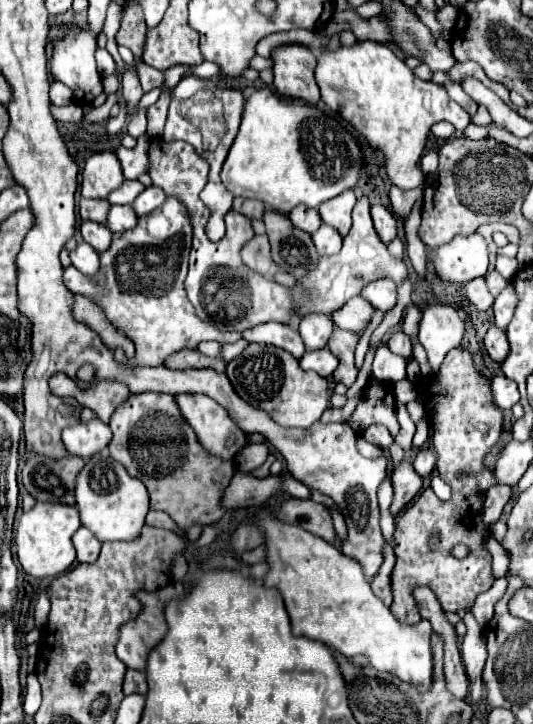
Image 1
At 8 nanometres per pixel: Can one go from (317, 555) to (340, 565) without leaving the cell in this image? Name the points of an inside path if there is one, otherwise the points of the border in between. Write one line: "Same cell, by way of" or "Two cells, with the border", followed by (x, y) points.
Same cell, by way of (330, 553)

